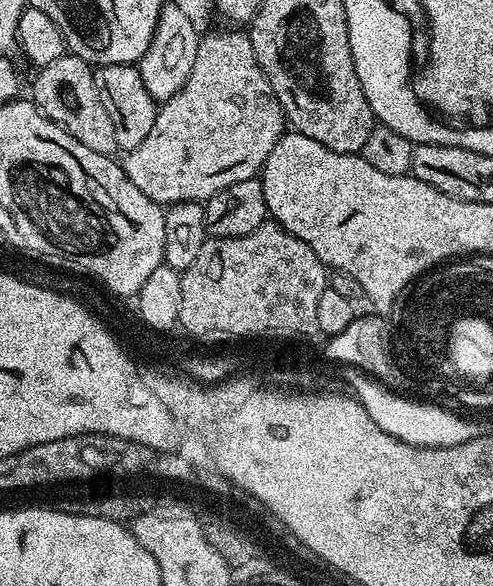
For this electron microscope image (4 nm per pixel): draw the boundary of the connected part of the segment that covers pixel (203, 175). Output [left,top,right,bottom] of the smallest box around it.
[122,30,285,206]

